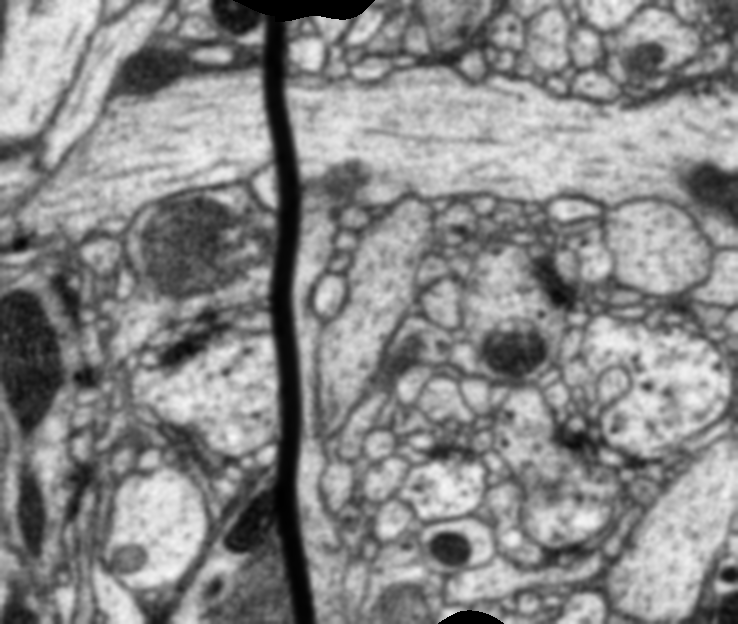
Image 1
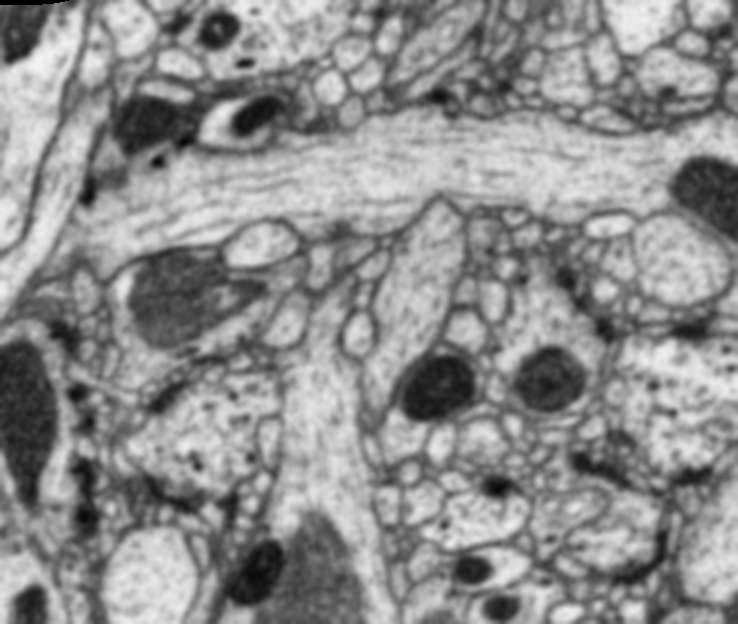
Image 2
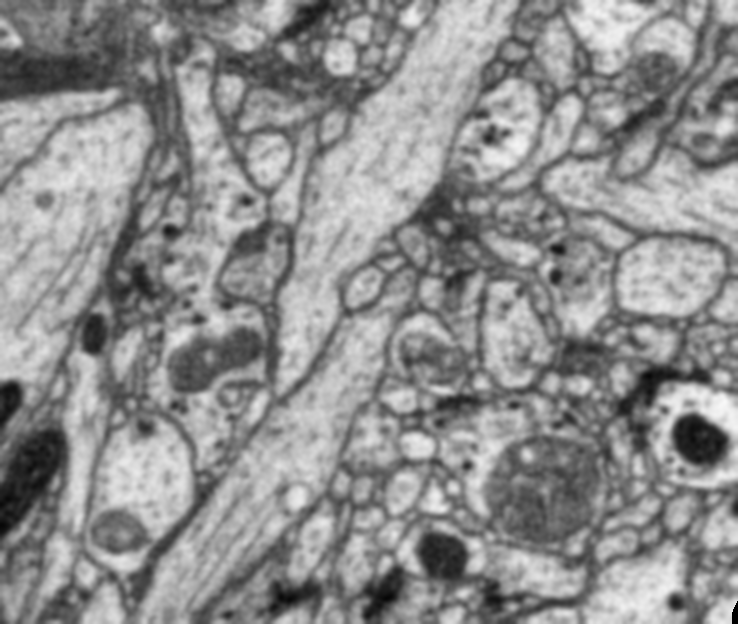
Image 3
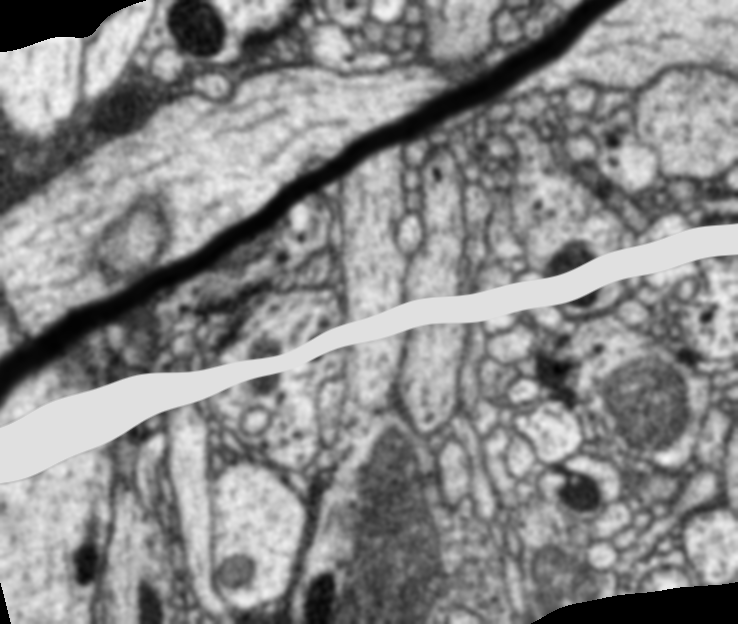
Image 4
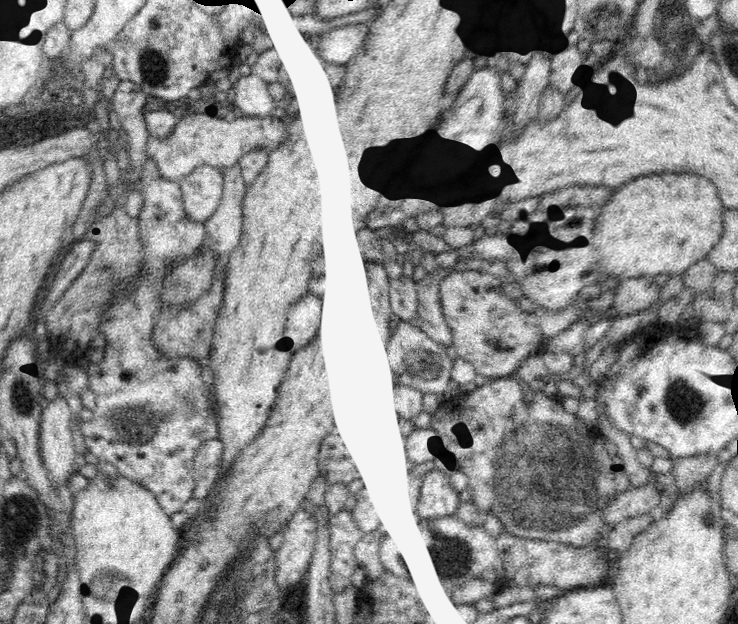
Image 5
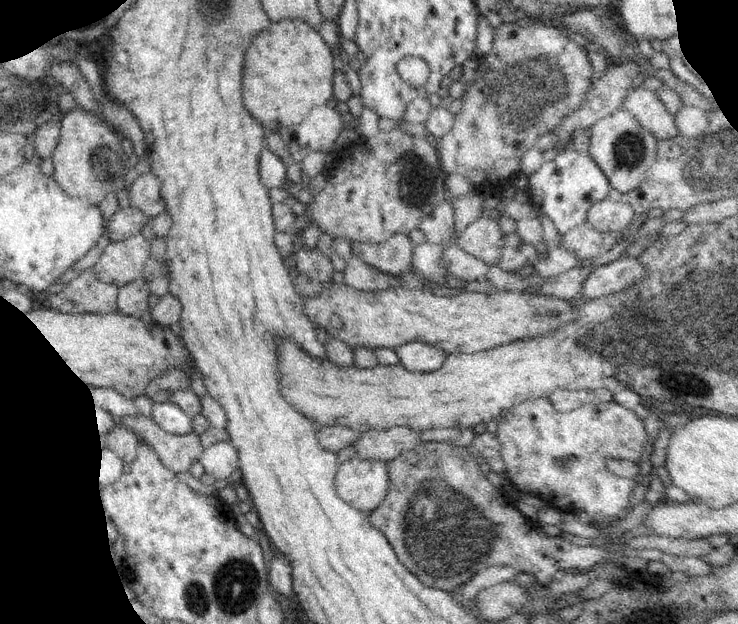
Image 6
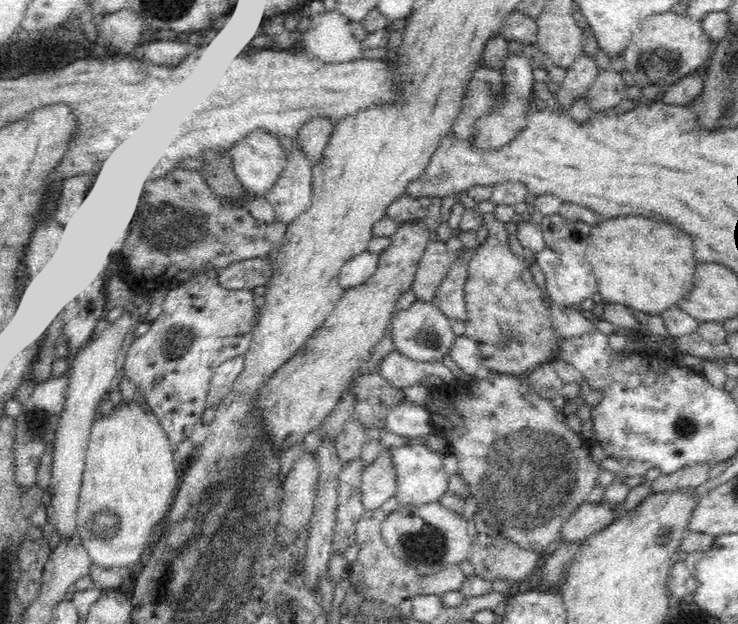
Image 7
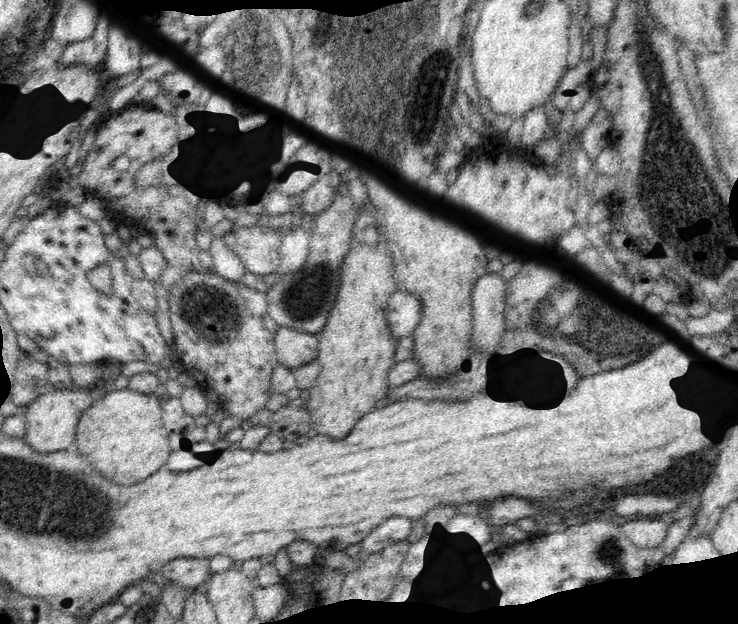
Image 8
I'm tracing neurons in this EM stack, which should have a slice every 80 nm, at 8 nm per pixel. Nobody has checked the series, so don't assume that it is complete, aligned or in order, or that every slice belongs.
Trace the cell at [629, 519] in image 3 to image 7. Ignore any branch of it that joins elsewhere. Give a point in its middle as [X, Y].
[588, 519]

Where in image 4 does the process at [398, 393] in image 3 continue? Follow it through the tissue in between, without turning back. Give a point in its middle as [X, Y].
[510, 347]

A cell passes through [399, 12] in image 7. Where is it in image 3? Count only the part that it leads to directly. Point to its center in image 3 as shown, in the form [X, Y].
[409, 18]

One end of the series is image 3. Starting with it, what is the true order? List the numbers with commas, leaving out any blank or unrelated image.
3, 5, 7, 4, 6, 1, 8, 2

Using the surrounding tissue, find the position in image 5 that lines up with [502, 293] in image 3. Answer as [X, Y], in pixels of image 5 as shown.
[463, 289]

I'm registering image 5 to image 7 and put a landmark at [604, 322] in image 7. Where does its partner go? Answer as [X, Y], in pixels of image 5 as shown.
[603, 302]

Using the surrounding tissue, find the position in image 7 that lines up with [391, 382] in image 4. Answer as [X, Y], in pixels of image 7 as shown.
[280, 372]

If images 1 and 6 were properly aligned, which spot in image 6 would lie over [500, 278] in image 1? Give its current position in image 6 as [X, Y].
[347, 208]

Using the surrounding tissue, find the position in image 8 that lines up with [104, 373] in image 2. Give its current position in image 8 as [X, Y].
[616, 265]

